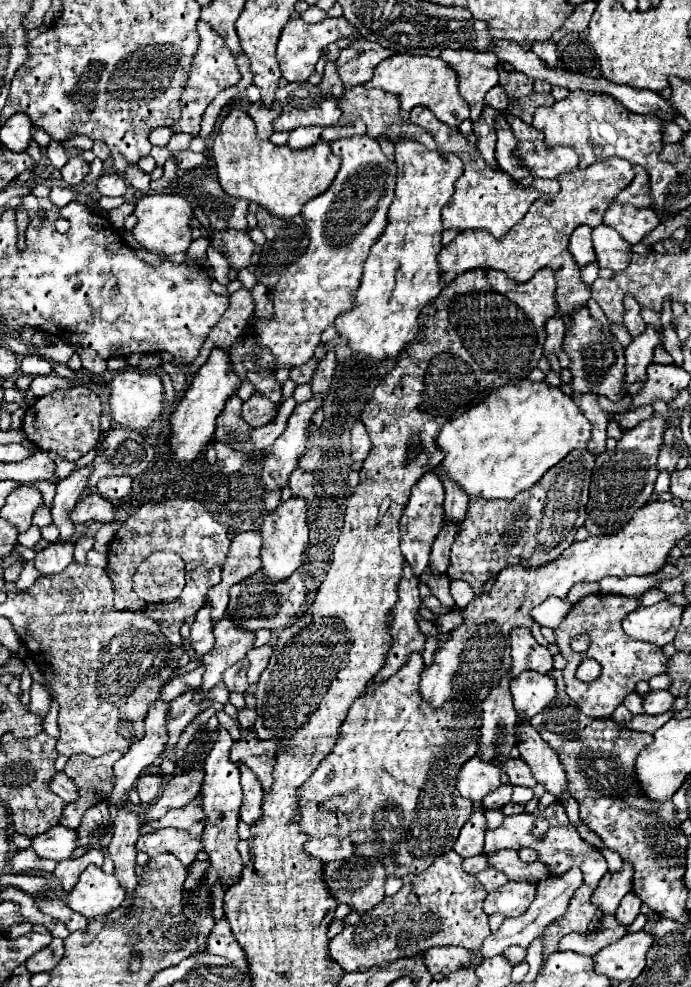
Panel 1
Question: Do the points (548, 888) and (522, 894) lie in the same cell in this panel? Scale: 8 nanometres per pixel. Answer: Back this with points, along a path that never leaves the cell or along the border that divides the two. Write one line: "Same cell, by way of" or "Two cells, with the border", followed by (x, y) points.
Two cells, with the border (506, 918), (521, 916), (522, 914), (524, 914), (524, 912), (527, 912), (529, 905), (533, 902), (533, 897), (536, 897), (536, 885)

